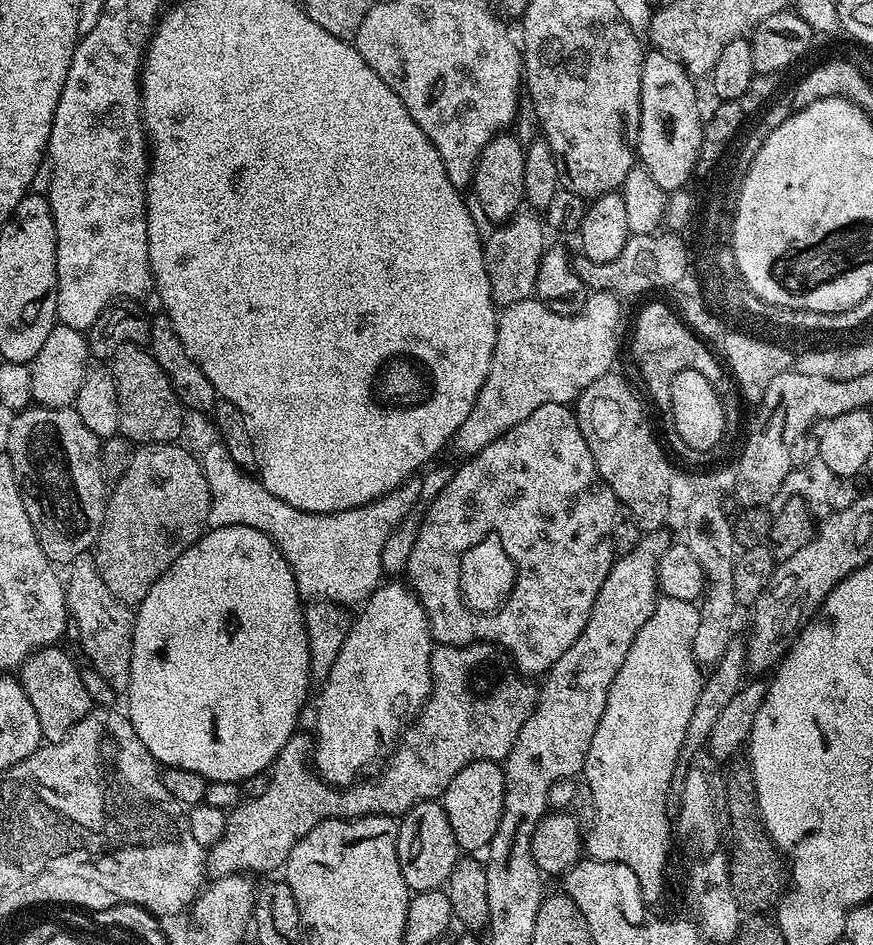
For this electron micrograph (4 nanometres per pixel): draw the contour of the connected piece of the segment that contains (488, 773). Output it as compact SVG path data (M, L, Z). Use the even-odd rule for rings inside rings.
M479 760L470 762L450 782L443 794L442 803L446 810L446 818L450 818L450 830L454 830L456 847L461 853L476 852L487 849L494 838L494 830L498 830L498 822L502 822L504 809L504 770L497 761Z

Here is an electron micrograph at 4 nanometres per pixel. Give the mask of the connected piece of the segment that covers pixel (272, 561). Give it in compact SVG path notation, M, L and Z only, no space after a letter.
M231 524L225 528L212 528L205 531L199 540L195 540L160 575L158 582L150 586L146 598L135 609L132 622L130 682L126 689L126 695L128 695L126 715L128 721L134 726L142 746L150 750L157 765L194 770L194 774L202 774L209 782L243 782L251 776L261 775L275 760L282 746L286 746L289 738L297 732L299 724L296 723L300 720L300 711L308 700L308 687L312 683L314 683L314 677L310 666L310 646L308 631L304 625L302 597L286 558L278 550L271 536L262 530L241 524Z

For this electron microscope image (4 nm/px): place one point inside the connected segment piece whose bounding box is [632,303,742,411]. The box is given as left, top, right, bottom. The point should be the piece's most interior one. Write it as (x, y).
(663, 345)

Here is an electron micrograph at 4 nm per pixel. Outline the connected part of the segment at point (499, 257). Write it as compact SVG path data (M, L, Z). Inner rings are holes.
M521 210L515 212L507 222L492 237L484 240L484 261L490 278L490 290L497 305L507 306L514 302L529 299L535 293L538 266L544 256L546 241L544 241L545 225L535 211Z

